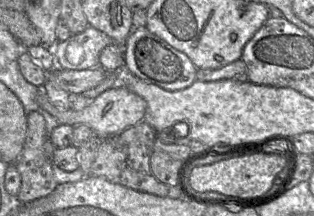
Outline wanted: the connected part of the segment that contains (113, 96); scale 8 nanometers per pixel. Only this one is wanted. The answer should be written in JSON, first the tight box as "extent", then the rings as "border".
{"extent":[37,84,147,140],"border":[[[120,84],[101,93],[98,97],[93,99],[90,105],[78,111],[73,109],[64,110],[57,108],[51,103],[46,92],[43,90],[43,87],[38,88],[40,90],[37,95],[37,103],[41,108],[54,116],[58,120],[59,124],[72,126],[79,124],[87,125],[102,140],[119,134],[125,129],[144,121],[147,110],[147,102],[142,97]]]}

